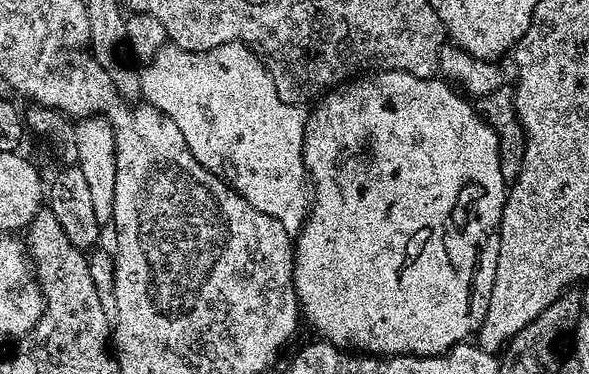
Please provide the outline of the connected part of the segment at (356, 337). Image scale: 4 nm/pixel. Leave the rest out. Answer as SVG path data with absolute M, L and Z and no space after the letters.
M375 71L362 79L352 79L318 98L317 104L307 113L307 126L305 127L305 139L303 140L303 158L305 159L309 184L313 190L313 204L310 213L307 215L307 221L303 224L303 229L297 234L297 238L293 243L295 251L293 297L294 300L299 302L302 320L306 324L308 321L315 328L314 336L335 345L338 349L362 351L367 355L381 357L437 357L455 345L464 344L470 338L467 336L470 333L472 336L483 321L483 316L489 303L489 295L493 291L493 279L497 275L497 255L499 254L499 224L503 214L503 204L507 202L509 188L508 182L504 181L501 175L501 159L499 158L497 135L493 131L493 127L489 127L487 122L479 116L476 106L451 82L442 80L438 76L418 77L401 71L389 71L388 73Z

